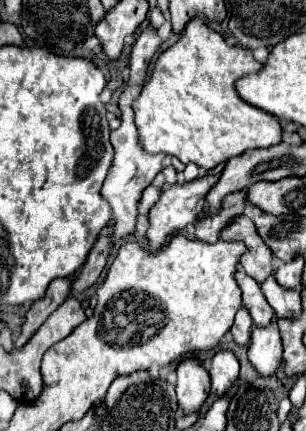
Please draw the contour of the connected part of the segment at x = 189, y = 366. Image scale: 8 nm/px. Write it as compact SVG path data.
M186 358L178 364L178 408L184 414L200 414L210 394L210 376L196 358Z

